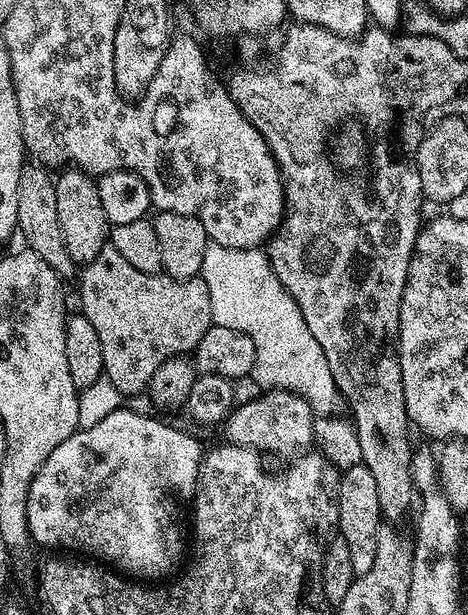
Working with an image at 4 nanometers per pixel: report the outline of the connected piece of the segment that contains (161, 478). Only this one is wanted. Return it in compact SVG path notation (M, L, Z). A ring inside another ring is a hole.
M117 409L108 419L100 419L96 427L79 429L44 459L28 491L28 527L35 546L83 549L99 562L111 561L116 568L123 569L118 571L127 578L162 579L165 573L173 571L182 553L182 537L170 510L170 497L193 498L204 448L196 438L157 421L162 420L157 416L145 417L142 413L133 413L132 409Z

